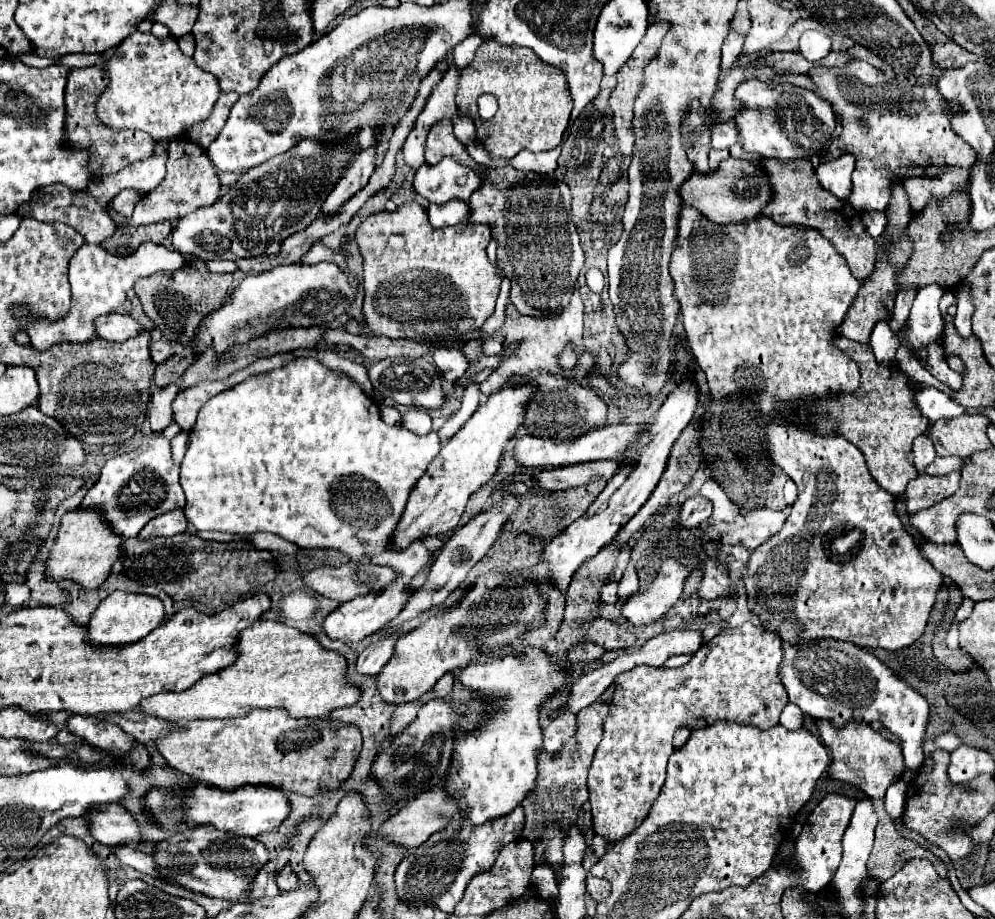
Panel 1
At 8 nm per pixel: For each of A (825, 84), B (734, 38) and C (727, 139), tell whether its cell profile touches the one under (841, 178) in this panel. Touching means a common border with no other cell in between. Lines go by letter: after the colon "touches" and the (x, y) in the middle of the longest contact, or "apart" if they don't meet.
A: touches (852, 172)
B: apart
C: apart

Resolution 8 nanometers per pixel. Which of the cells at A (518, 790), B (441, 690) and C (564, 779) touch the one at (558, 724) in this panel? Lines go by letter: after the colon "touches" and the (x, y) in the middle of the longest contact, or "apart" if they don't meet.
A: touches (543, 738)
B: apart
C: touches (569, 740)

